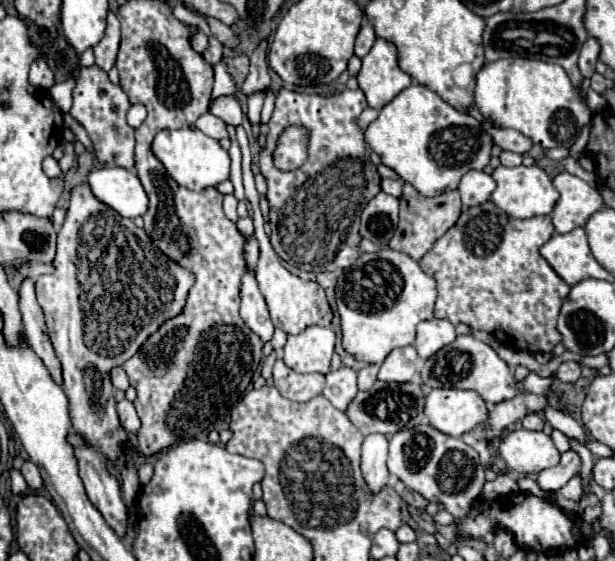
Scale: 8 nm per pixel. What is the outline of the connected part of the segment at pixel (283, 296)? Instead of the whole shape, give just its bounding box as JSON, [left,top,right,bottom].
[253,214,333,334]

